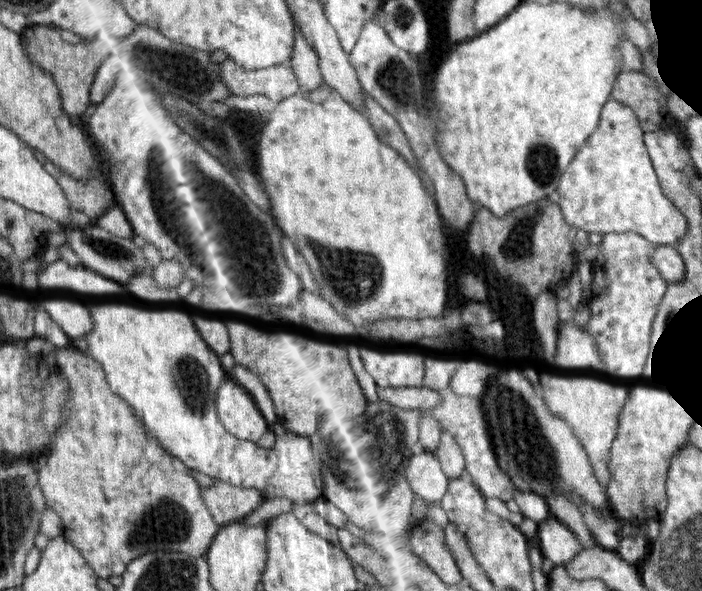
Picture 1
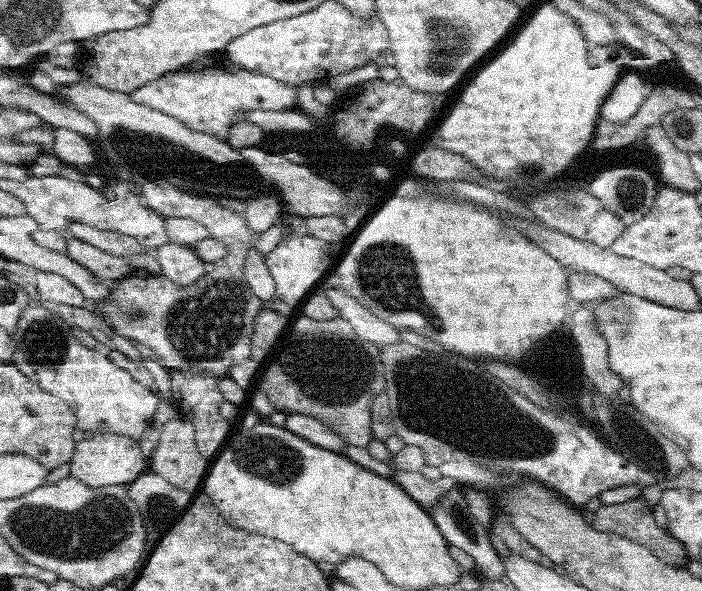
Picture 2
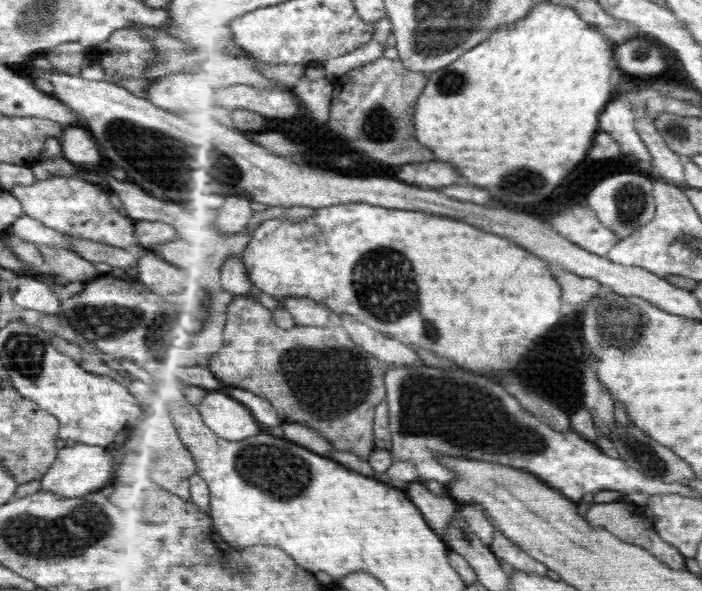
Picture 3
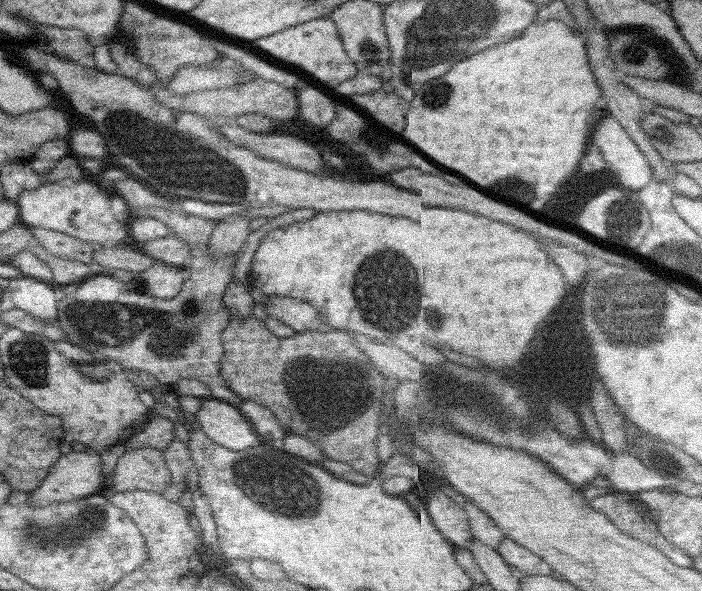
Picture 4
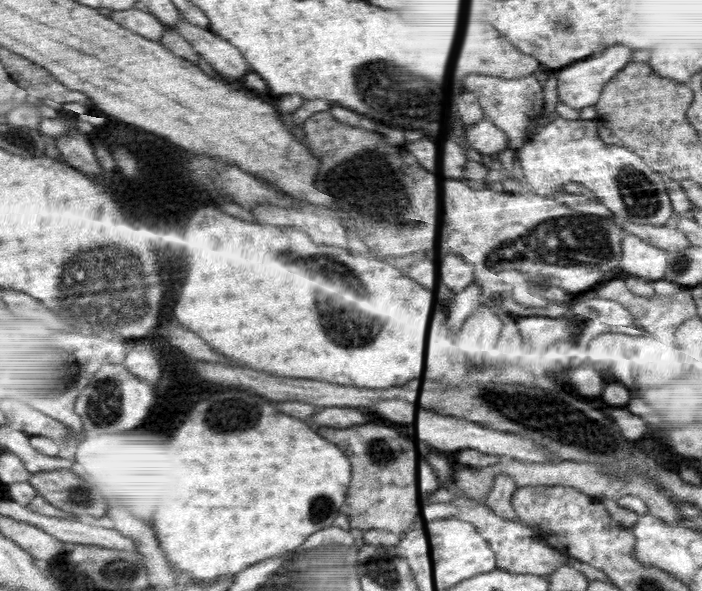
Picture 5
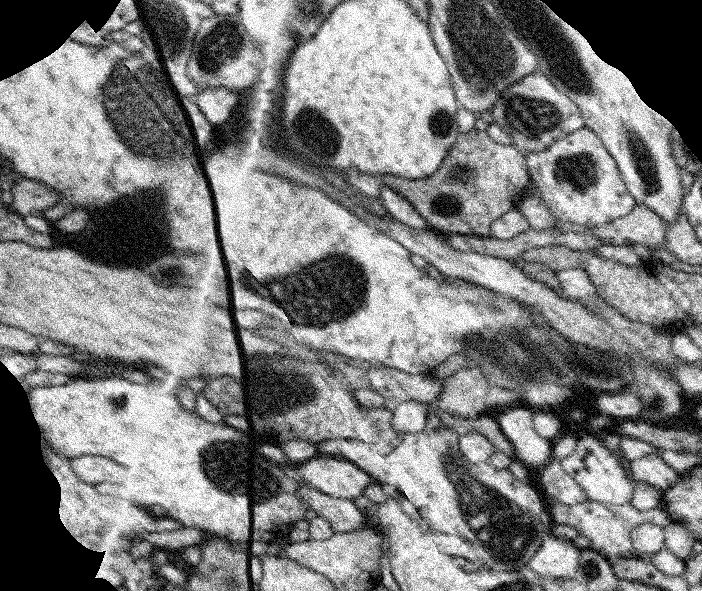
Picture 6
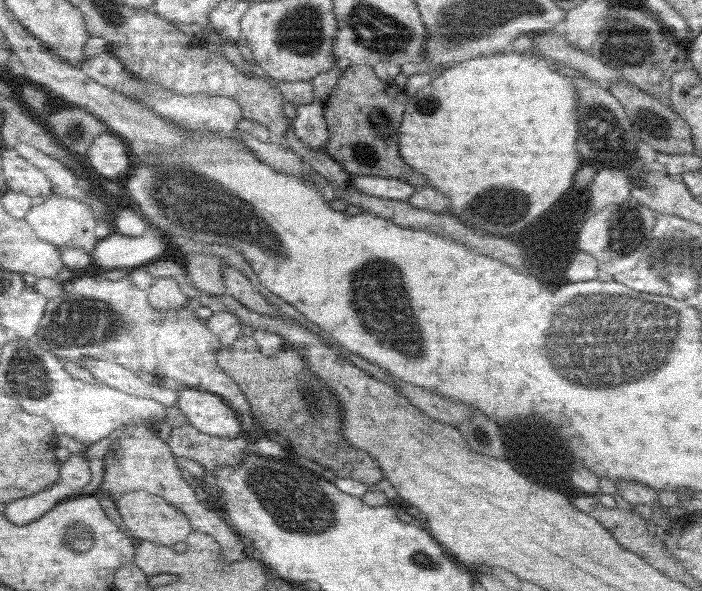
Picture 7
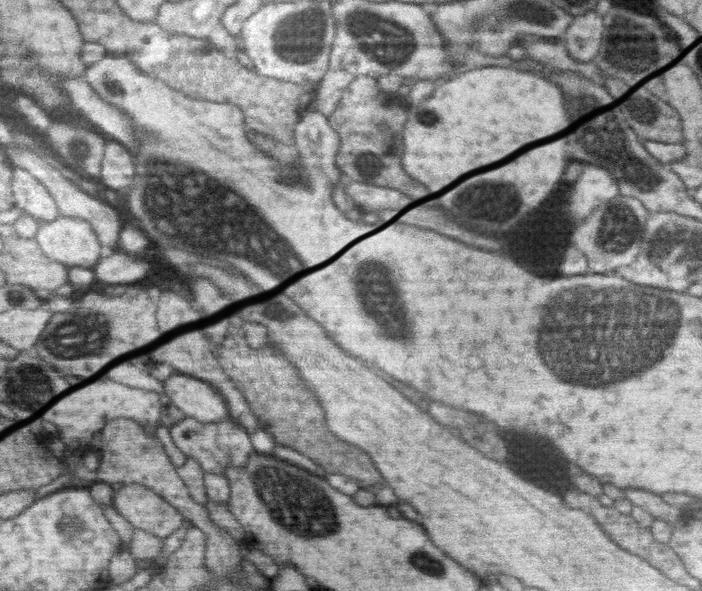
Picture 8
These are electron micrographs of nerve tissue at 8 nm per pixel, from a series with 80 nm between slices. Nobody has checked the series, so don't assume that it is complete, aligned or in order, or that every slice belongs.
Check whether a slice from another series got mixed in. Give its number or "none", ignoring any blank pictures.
none

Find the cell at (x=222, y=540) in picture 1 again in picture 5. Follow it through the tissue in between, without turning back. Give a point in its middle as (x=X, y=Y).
(x=578, y=85)

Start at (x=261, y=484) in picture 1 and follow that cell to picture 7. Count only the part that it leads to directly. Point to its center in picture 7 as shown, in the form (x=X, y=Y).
(x=302, y=526)

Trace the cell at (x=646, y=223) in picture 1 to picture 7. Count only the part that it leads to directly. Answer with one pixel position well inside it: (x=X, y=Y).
(x=475, y=23)

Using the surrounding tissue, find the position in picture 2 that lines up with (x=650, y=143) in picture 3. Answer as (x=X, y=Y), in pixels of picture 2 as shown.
(x=651, y=137)

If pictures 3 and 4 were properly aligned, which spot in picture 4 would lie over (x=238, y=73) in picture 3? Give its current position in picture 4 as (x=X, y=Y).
(x=246, y=71)

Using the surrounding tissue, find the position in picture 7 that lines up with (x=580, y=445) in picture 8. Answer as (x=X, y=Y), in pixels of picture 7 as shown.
(x=582, y=449)

